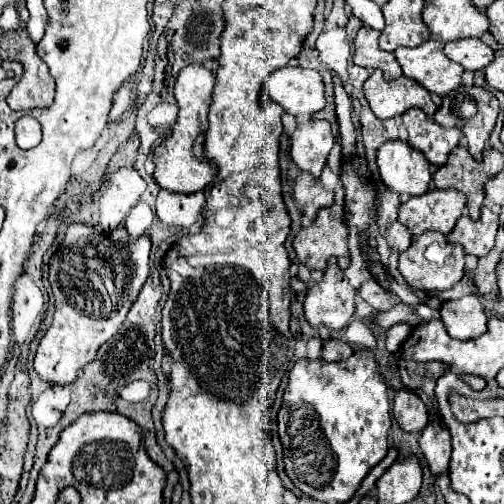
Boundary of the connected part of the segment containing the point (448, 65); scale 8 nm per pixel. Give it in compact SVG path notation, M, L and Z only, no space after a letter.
M427 40L417 48L397 48L395 58L407 78L413 78L431 94L447 96L461 84L461 64L443 54L443 44Z

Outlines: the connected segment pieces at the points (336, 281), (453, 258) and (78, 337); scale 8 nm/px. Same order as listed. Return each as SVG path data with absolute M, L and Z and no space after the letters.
M329 260L323 280L307 290L303 302L305 318L313 328L347 328L355 314L355 296L357 292L347 282L343 270L337 266L335 260Z
M425 232L413 240L413 244L399 254L399 272L405 282L417 290L449 290L463 278L463 248L461 244L449 244L441 232Z
M71 222L65 230L65 236L49 260L49 284L55 296L55 316L53 324L37 346L35 370L49 384L67 386L77 378L77 372L95 358L101 344L105 344L123 324L129 308L133 306L135 296L141 292L147 276L149 276L149 252L151 238L149 236L129 236L123 226L105 234L97 226L85 222Z

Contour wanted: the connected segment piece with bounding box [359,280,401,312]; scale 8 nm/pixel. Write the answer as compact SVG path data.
M375 280L363 282L361 288L359 288L359 296L361 296L365 302L369 302L375 310L379 310L379 312L385 312L385 310L389 310L389 308L393 308L395 304L401 302L397 296L387 294Z

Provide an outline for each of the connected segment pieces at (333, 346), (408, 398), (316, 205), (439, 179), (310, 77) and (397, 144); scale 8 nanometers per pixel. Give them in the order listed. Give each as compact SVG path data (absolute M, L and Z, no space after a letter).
M325 338L323 340L323 352L321 358L327 362L337 362L337 360L345 360L345 356L351 356L353 350L347 342L337 340L337 338Z
M401 388L395 392L393 416L405 432L421 432L429 422L423 400L409 388Z
M327 166L323 168L319 178L309 176L307 172L301 172L295 180L293 188L293 200L301 214L315 218L321 208L327 208L333 204L333 190L339 182L339 174L331 172Z
M457 146L451 154L445 166L441 166L435 174L433 174L433 184L435 188L455 188L465 192L467 184L473 182L473 178L477 176L477 212L469 212L471 220L479 218L479 208L483 204L485 198L485 182L489 180L489 176L483 172L483 164L475 162L467 148Z
M285 66L281 70L275 70L267 78L263 94L269 102L283 106L285 112L293 114L295 118L313 116L325 108L321 74L315 70L305 70L301 66Z
M401 140L385 142L377 150L377 168L383 184L409 196L421 196L429 190L431 166L421 152Z

